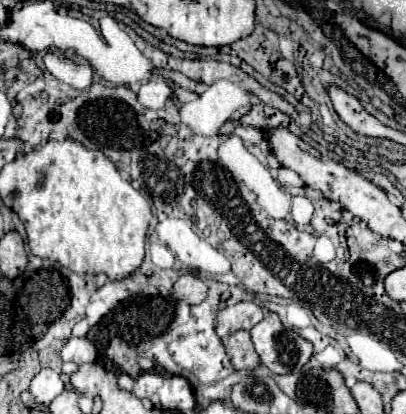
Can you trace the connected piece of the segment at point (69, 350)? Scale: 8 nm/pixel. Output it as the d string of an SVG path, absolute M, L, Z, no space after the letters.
M70 337L62 349L62 361L74 361L78 365L92 363L96 359L96 347L86 337Z

